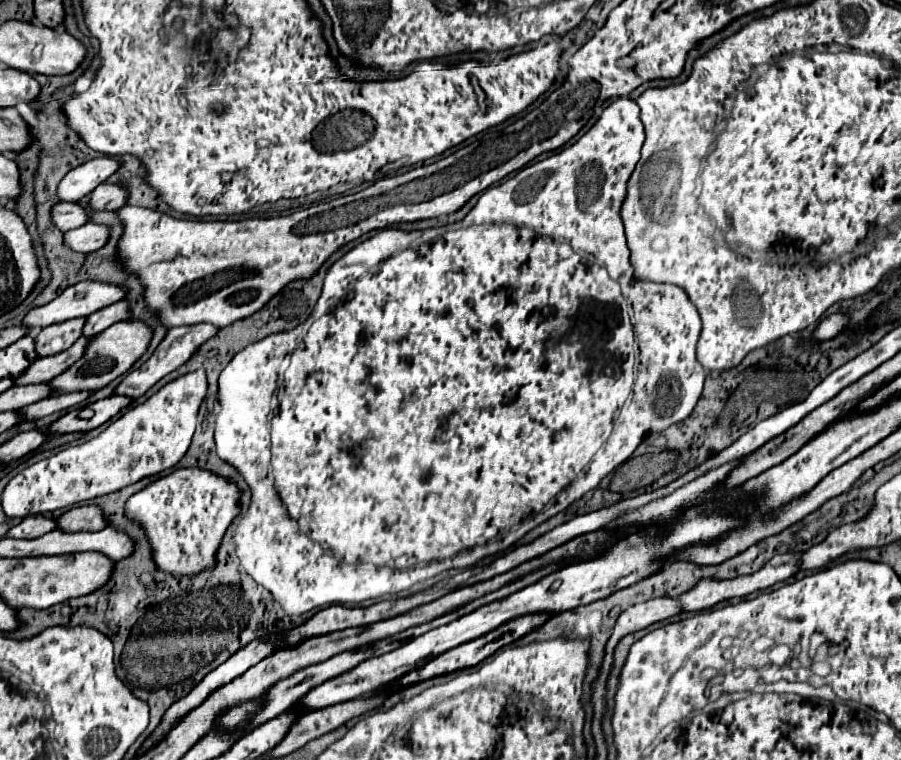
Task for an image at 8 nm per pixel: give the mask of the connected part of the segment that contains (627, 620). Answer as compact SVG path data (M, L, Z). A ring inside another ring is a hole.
M654 598L654 600L648 600L644 604L636 604L628 610L624 610L612 630L612 636L610 636L610 642L606 646L606 652L608 652L608 660L606 664L610 662L612 664L612 654L614 654L614 648L616 644L626 636L626 634L632 634L636 630L642 630L642 628L648 628L652 626L654 622L662 622L670 616L676 616L682 612L682 604L676 600L676 598Z

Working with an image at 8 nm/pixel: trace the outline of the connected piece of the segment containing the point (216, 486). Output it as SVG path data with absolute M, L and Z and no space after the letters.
M180 468L180 470L174 470L172 474L160 478L158 482L152 482L142 492L134 494L128 500L126 508L128 508L130 516L134 516L142 522L148 538L152 540L156 566L160 566L160 570L164 570L164 572L190 576L190 574L198 574L204 568L210 568L216 564L218 544L220 544L226 528L230 526L230 522L240 512L238 498L240 498L240 490L234 484L230 484L226 478L214 476L212 472L206 472L200 468Z

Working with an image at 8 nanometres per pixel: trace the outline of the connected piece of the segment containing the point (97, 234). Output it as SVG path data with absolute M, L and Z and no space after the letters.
M92 222L64 234L66 244L72 250L78 250L84 254L100 250L108 242L108 238L110 238L110 228L106 224L92 224Z

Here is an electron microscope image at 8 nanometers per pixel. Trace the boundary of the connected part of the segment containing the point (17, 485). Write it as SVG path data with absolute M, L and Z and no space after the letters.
M204 370L190 372L160 388L142 406L128 410L100 436L28 466L20 474L16 474L4 488L2 508L6 516L24 518L30 514L68 508L102 494L122 490L142 478L160 474L176 466L190 446L196 426L196 414L200 402L206 396L206 388L208 384Z

